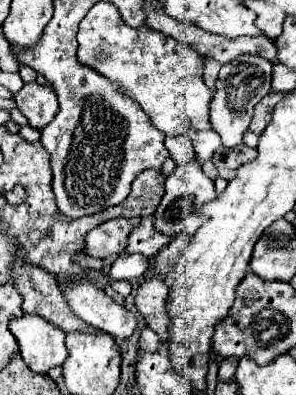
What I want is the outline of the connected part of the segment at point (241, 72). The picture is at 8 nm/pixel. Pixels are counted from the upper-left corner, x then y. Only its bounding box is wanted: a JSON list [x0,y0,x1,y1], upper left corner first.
[211,54,273,148]

